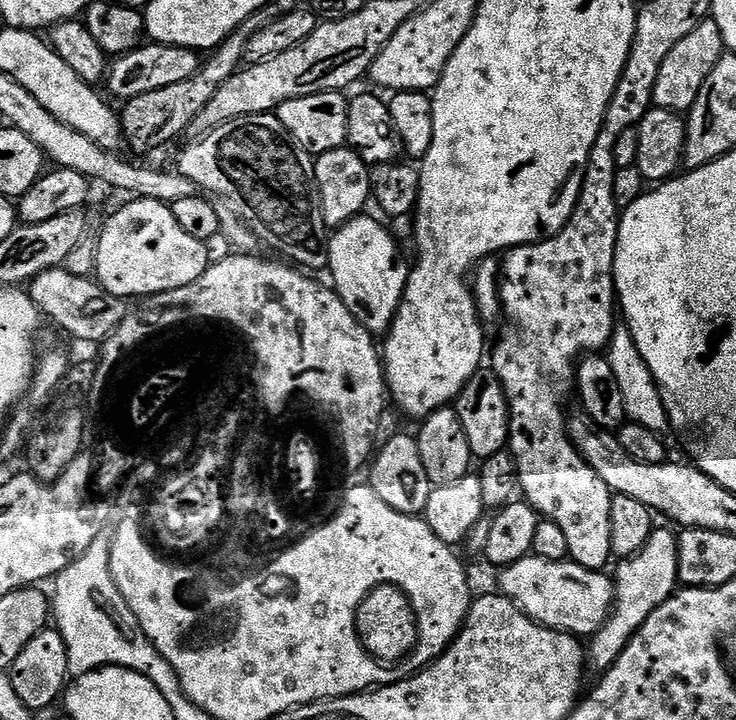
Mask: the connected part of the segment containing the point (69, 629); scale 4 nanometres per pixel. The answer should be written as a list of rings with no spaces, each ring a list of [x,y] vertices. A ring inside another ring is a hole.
[[[101,534],[82,558],[54,577],[56,589],[50,592],[50,608],[54,613],[54,627],[66,642],[69,673],[78,677],[95,668],[125,668],[150,678],[166,694],[177,693],[180,683],[176,672],[148,641],[134,610],[130,610],[110,574],[111,549],[109,537]]]

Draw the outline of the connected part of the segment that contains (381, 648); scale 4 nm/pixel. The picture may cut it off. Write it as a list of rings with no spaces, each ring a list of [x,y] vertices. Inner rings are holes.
[[[376,580],[376,584],[368,584],[368,588],[360,592],[356,608],[352,608],[352,636],[356,636],[360,652],[364,652],[376,668],[384,668],[384,672],[404,668],[404,664],[420,652],[420,612],[416,612],[412,592],[408,592],[404,584],[396,584],[396,580]]]

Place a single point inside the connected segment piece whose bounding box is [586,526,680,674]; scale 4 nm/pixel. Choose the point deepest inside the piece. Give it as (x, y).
(641, 583)

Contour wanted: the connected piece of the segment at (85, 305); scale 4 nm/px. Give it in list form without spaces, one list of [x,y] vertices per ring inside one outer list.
[[[67,267],[51,268],[42,270],[26,288],[28,297],[34,302],[34,306],[40,311],[41,317],[53,320],[64,332],[69,332],[76,340],[85,340],[88,344],[96,344],[107,341],[108,337],[113,336],[118,330],[118,326],[130,314],[127,299],[110,294],[95,279],[78,274],[70,274]]]

